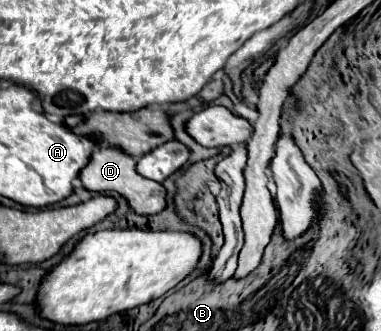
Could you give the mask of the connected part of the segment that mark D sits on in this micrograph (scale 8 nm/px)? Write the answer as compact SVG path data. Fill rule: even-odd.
M100 147L92 155L90 163L82 169L80 181L90 191L124 195L128 199L128 203L134 207L134 211L142 213L142 215L156 215L166 207L166 189L164 189L164 185L156 183L152 179L140 177L140 173L136 171L136 157L124 155L124 151L116 151L114 147Z

